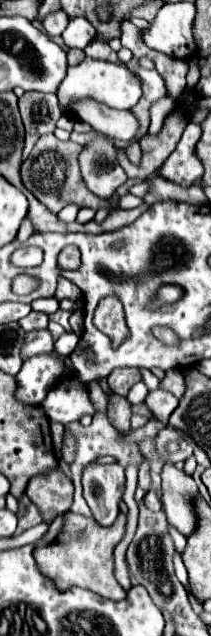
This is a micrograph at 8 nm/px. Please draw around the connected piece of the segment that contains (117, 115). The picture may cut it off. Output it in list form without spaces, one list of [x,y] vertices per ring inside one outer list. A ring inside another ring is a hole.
[[[80,101],[74,107],[80,121],[92,125],[94,131],[120,141],[134,141],[138,133],[138,119],[132,111],[116,111],[96,101]]]

